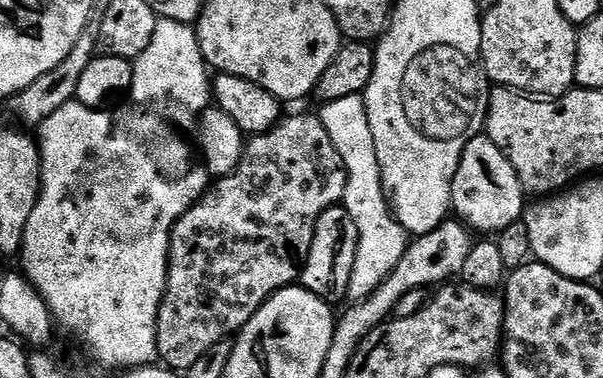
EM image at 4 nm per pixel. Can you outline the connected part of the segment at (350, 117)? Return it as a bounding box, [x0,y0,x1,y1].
[319,95,411,301]

